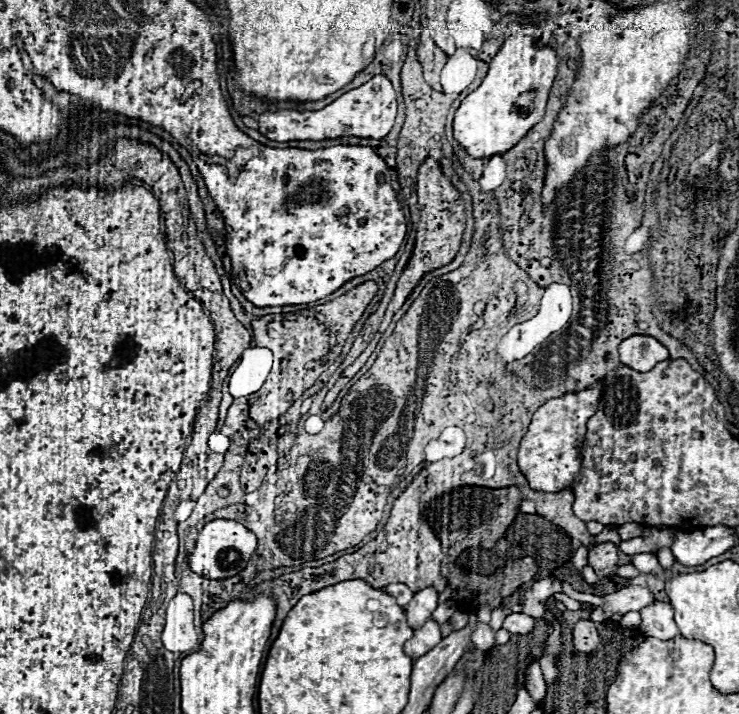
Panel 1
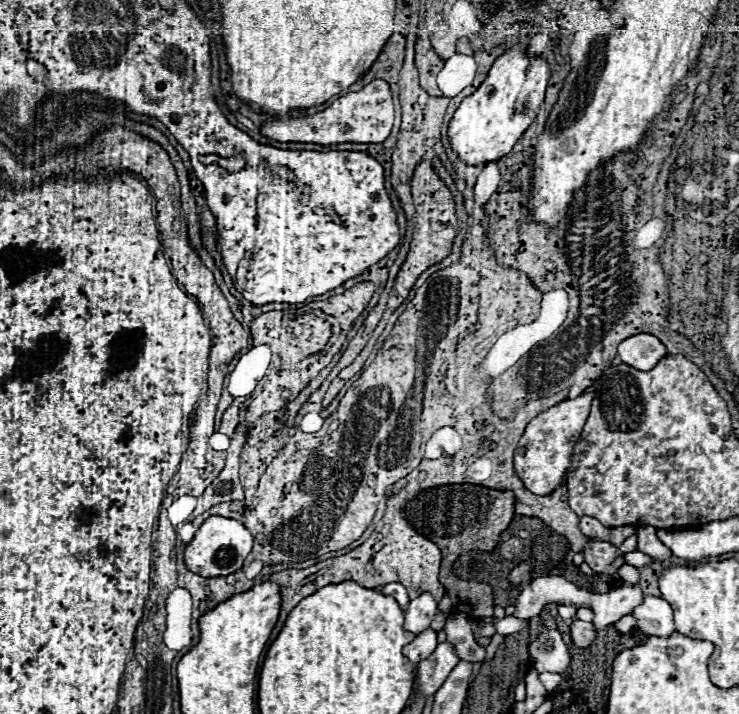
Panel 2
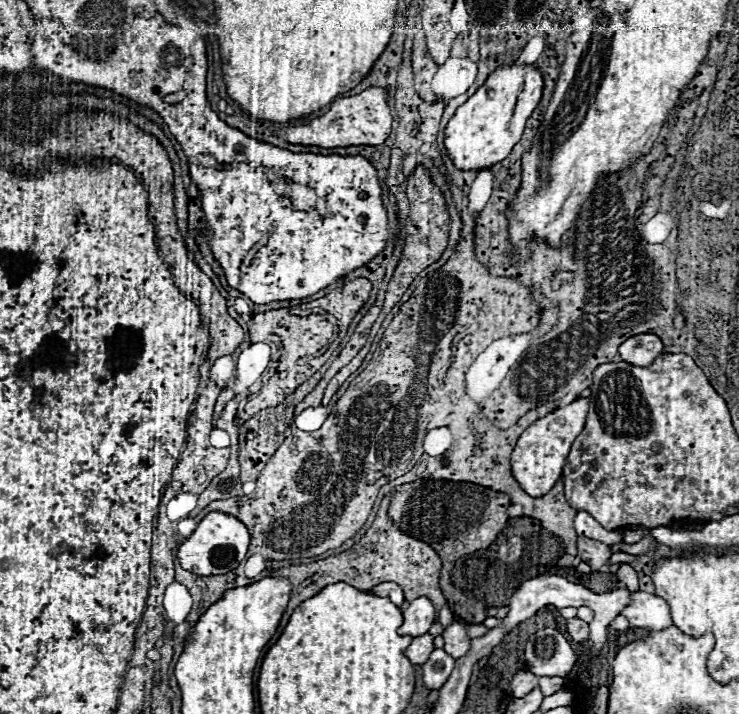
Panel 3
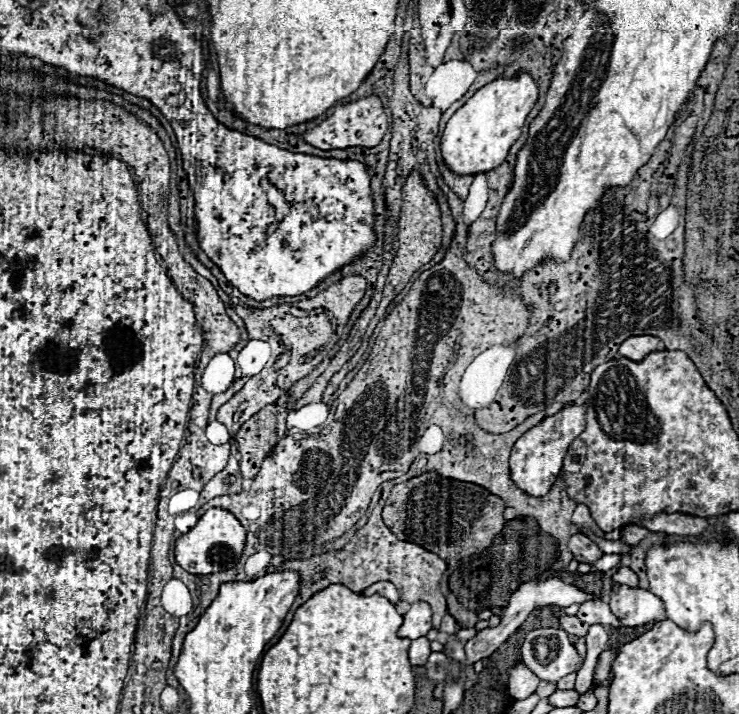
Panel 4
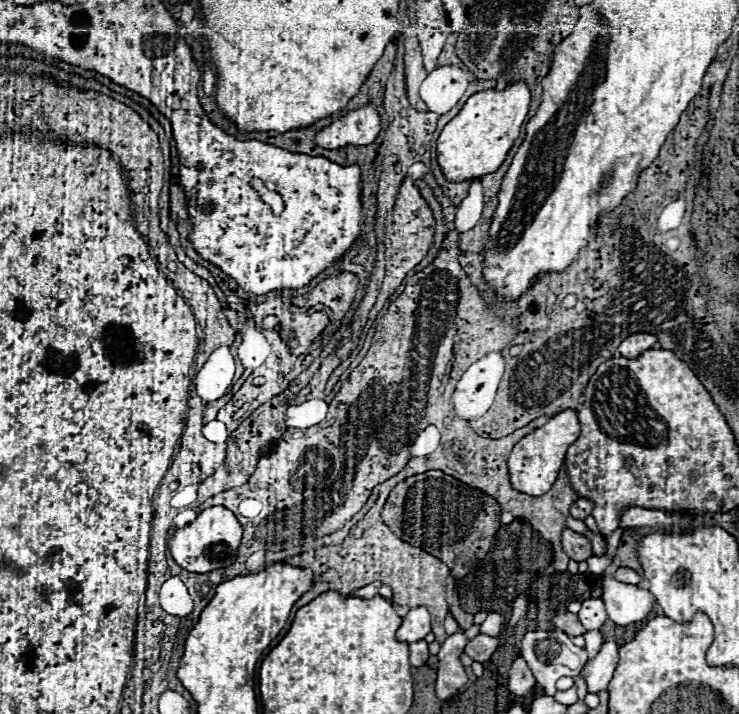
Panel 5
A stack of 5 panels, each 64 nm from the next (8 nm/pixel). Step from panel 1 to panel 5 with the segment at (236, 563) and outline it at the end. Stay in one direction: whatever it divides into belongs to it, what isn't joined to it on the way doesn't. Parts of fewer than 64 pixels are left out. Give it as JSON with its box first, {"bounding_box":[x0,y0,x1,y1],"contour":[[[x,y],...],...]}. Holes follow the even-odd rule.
{"bounding_box":[168,506,242,574],"contour":[[[212,506],[200,512],[198,518],[190,522],[186,528],[176,530],[168,546],[170,546],[172,558],[184,570],[204,574],[204,570],[218,570],[220,566],[232,566],[232,562],[236,562],[240,540],[242,540],[242,524],[236,520],[236,516],[224,506]]]}

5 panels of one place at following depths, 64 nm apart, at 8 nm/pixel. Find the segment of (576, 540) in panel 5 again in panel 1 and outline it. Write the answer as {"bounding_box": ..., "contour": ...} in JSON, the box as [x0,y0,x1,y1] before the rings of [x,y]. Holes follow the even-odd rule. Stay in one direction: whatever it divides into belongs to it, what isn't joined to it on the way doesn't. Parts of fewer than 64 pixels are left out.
{"bounding_box":[588,542,618,578],"contour":[[[602,542],[598,546],[590,548],[588,554],[588,564],[594,568],[598,578],[612,576],[616,566],[618,566],[618,548],[612,542]]]}

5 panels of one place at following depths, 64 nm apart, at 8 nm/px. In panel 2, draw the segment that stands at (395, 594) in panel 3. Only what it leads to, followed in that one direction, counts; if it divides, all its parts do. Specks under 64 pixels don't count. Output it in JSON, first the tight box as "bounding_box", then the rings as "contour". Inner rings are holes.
{"bounding_box":[378,582,410,606],"contour":[[[390,582],[390,584],[386,584],[386,586],[380,586],[378,590],[380,590],[384,596],[392,596],[392,598],[396,598],[396,602],[398,602],[400,606],[406,606],[406,604],[410,602],[406,588],[404,588],[402,584],[398,584],[398,582]]]}

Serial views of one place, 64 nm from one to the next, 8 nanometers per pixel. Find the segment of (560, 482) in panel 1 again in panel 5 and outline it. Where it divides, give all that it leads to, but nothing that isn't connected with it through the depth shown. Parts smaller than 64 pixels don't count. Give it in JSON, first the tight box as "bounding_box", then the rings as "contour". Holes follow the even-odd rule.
{"bounding_box":[508,410,580,496],"contour":[[[564,410],[560,414],[556,414],[554,418],[550,418],[544,426],[536,428],[534,432],[526,434],[512,450],[510,460],[508,460],[508,468],[510,468],[510,480],[514,490],[524,492],[528,496],[540,496],[546,494],[556,476],[558,470],[564,464],[564,456],[568,446],[580,436],[580,420],[578,420],[578,412],[576,410]]]}

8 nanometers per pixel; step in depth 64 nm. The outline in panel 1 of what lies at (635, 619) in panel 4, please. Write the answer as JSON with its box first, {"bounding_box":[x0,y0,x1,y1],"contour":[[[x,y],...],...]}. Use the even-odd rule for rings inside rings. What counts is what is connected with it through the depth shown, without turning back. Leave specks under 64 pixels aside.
{"bounding_box":[640,602,680,640],"contour":[[[654,602],[646,608],[640,610],[642,616],[642,632],[646,636],[654,636],[660,640],[672,640],[680,636],[680,630],[674,622],[674,610],[670,604],[664,602]]]}

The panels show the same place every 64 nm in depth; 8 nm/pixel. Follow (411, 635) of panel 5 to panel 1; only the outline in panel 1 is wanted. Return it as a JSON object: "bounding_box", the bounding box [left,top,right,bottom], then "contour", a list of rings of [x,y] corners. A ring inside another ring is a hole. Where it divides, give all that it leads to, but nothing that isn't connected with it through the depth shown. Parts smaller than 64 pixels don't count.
{"bounding_box":[406,588,438,628],"contour":[[[424,588],[414,594],[412,602],[406,606],[406,616],[410,628],[418,628],[424,624],[426,618],[432,616],[432,612],[438,606],[438,592],[432,588]]]}

